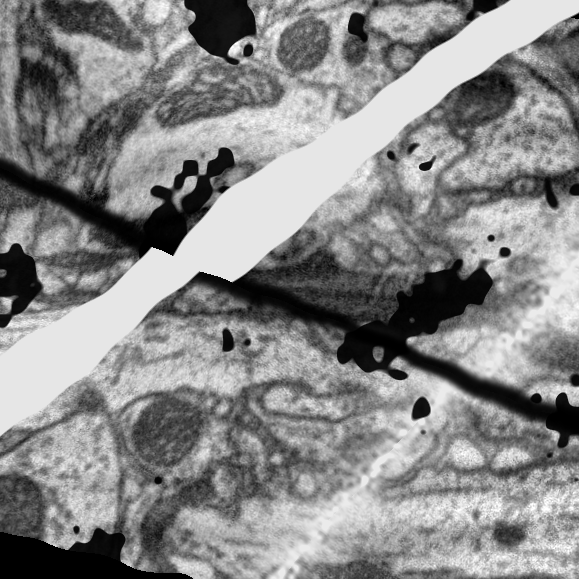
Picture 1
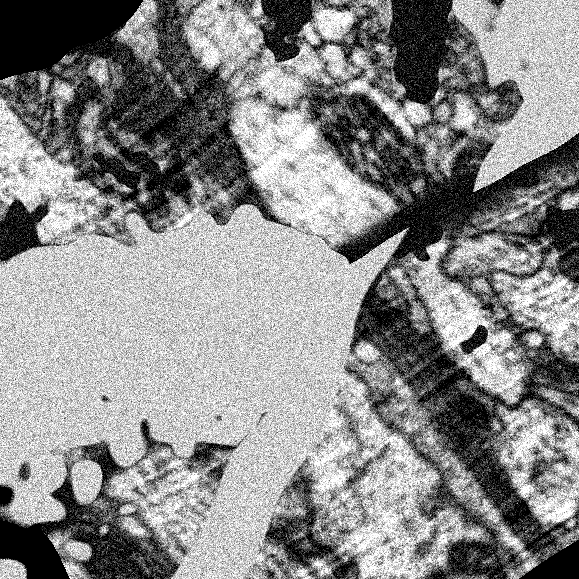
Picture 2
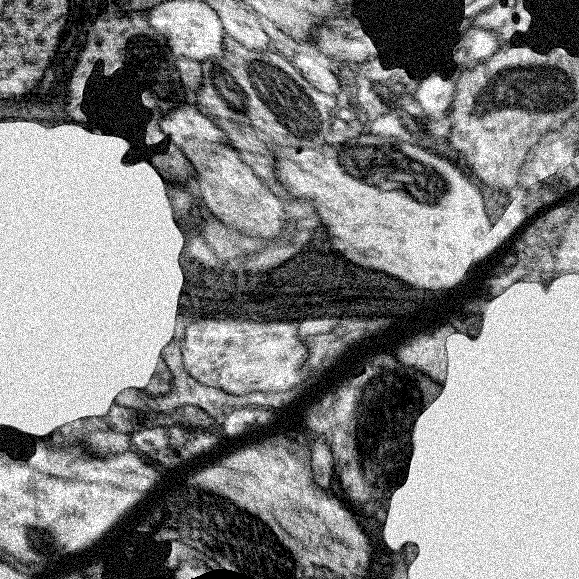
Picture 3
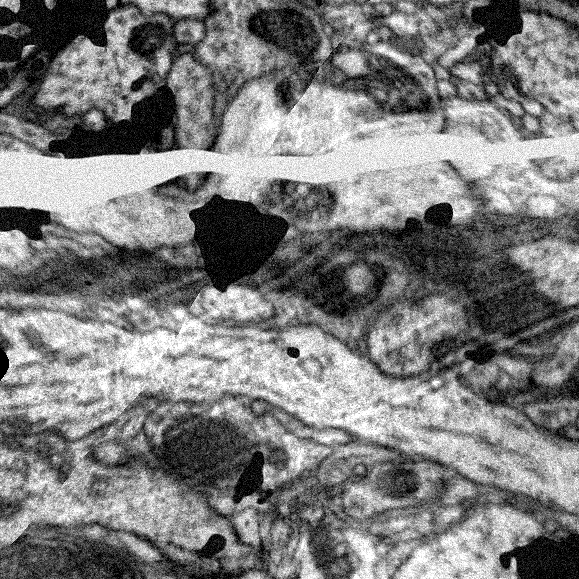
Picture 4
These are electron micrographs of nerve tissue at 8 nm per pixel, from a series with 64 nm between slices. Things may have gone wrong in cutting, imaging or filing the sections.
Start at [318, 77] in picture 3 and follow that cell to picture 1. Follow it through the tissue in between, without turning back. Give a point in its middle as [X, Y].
[285, 0]

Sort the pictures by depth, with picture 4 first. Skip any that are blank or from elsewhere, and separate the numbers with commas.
4, 2, 1, 3

